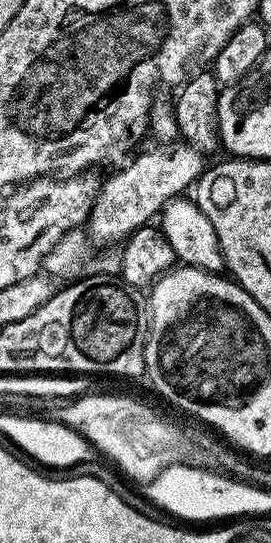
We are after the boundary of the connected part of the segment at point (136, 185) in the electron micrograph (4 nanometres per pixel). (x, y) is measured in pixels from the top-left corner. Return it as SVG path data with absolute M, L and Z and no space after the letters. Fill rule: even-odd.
M177 141L170 146L153 147L153 150L137 156L129 165L100 184L99 192L91 204L90 217L86 221L85 231L88 231L95 242L102 242L105 245L115 242L118 244L126 240L128 235L131 235L137 228L146 226L162 210L168 200L184 194L186 188L188 190L194 186L196 180L206 170L207 161L204 159L206 158L202 152L193 149L185 141Z

